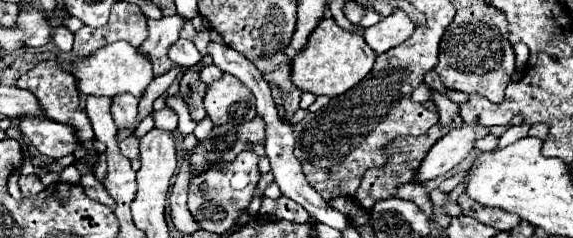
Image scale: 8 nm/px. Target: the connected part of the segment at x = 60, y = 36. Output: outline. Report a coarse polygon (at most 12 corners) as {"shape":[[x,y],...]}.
{"shape":[[67,27],[53,31],[53,41],[61,51],[71,51],[73,33]]}

